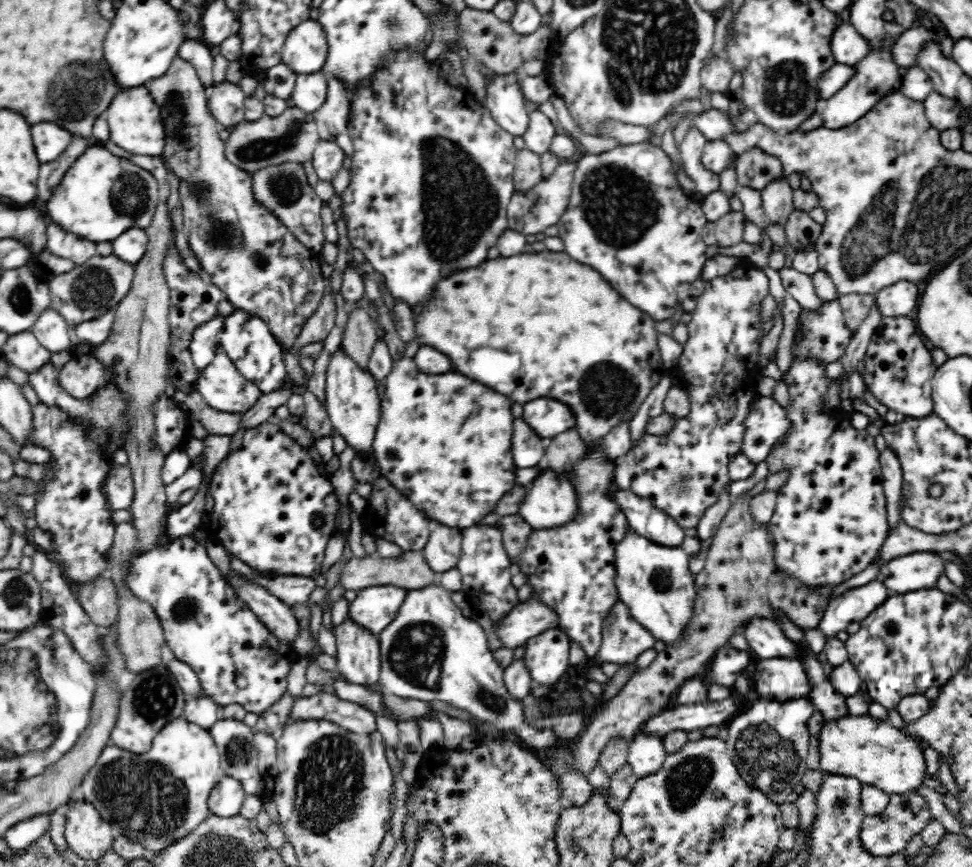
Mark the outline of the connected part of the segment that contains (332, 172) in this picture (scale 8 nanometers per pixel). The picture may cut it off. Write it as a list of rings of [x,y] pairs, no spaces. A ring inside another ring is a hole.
[[[320,140],[312,152],[313,166],[320,180],[332,181],[338,170],[344,166],[345,153],[336,141]]]

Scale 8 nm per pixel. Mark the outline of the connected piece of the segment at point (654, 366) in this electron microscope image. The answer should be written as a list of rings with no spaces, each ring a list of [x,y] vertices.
[[[538,252],[538,254],[520,254],[520,256],[510,256],[510,258],[486,260],[484,264],[480,264],[476,268],[461,270],[442,279],[425,305],[426,308],[422,308],[418,314],[415,314],[416,336],[422,345],[428,344],[428,346],[434,346],[436,350],[444,352],[452,360],[454,370],[508,397],[511,402],[524,404],[532,399],[546,397],[568,405],[574,415],[573,428],[586,446],[599,447],[602,444],[601,440],[614,427],[624,421],[630,422],[635,417],[639,406],[668,371],[661,359],[658,346],[658,337],[661,333],[656,330],[656,321],[648,313],[640,311],[634,304],[630,304],[621,294],[618,294],[604,278],[600,278],[600,272],[596,272],[576,260],[570,260],[570,256],[566,252],[556,252],[556,254]]]

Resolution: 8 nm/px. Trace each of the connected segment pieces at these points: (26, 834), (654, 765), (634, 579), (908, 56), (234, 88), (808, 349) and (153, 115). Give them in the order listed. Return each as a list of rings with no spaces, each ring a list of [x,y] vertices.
[[[61,808],[58,809],[54,809],[54,810],[46,810],[46,812],[40,812],[40,814],[32,814],[32,819],[28,819],[28,820],[22,820],[22,822],[16,822],[16,824],[14,824],[14,826],[11,826],[6,832],[5,832],[5,836],[4,839],[6,840],[6,842],[8,843],[8,846],[12,849],[20,849],[20,848],[27,848],[29,847],[38,837],[41,837],[43,834],[46,834],[50,832],[51,829],[51,816],[52,813],[55,813],[56,810],[60,810]]]
[[[640,732],[629,744],[627,763],[632,767],[636,778],[644,778],[656,774],[667,757],[662,738],[643,736]]]
[[[630,526],[614,546],[614,580],[619,599],[628,606],[633,618],[643,624],[656,640],[665,640],[665,644],[676,644],[676,640],[684,636],[692,618],[695,574],[690,571],[688,562],[690,558],[681,547],[656,544],[636,534]]]
[[[906,28],[892,40],[892,61],[901,69],[916,65],[916,54],[922,44],[932,42],[932,34],[924,28]]]
[[[224,81],[216,83],[208,93],[208,106],[214,114],[214,118],[220,126],[230,129],[234,124],[245,118],[245,102],[247,96],[244,95],[239,84]]]
[[[825,301],[816,316],[802,311],[804,327],[810,332],[796,337],[793,356],[809,356],[821,362],[836,362],[845,354],[845,348],[854,336],[846,326],[846,319],[838,301]]]
[[[132,86],[120,90],[106,109],[110,140],[133,155],[161,156],[164,152],[164,124],[160,120],[160,106],[154,102],[148,87]]]

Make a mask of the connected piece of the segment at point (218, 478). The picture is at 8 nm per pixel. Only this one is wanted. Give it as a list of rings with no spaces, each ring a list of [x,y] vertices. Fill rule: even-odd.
[[[271,420],[264,421],[257,427],[244,431],[242,446],[240,449],[225,457],[224,460],[217,465],[211,477],[210,492],[212,494],[212,498],[214,498],[214,506],[207,516],[208,519],[206,522],[211,539],[217,541],[220,545],[224,545],[224,548],[226,548],[229,554],[236,555],[236,558],[242,559],[251,567],[261,571],[274,570],[282,575],[301,574],[302,576],[309,576],[314,579],[318,578],[318,575],[322,574],[320,572],[320,564],[322,564],[322,560],[324,560],[324,548],[326,548],[326,544],[328,544],[330,536],[338,531],[336,518],[338,516],[340,506],[338,497],[334,491],[335,489],[330,481],[332,472],[328,472],[326,469],[325,472],[320,472],[320,468],[318,466],[318,463],[311,458],[309,448],[304,447],[304,444],[298,444],[298,441],[293,439],[292,436],[286,435],[277,422],[273,422]],[[314,514],[322,514],[322,516],[324,516],[324,524],[322,524],[320,528],[314,528],[314,526],[312,526],[312,516],[314,516]]]

